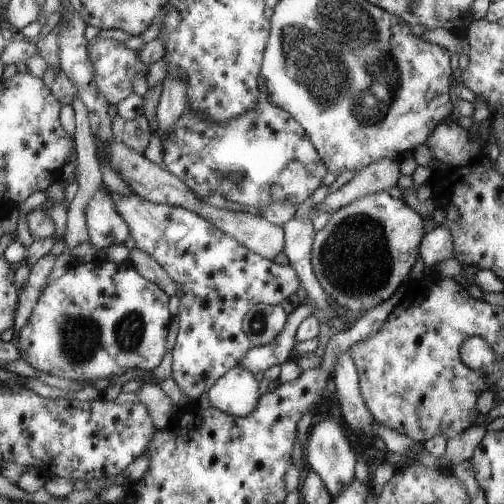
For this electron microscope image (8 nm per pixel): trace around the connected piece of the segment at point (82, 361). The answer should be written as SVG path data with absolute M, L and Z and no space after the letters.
M99 258L87 263L74 260L65 274L52 281L38 296L26 324L19 329L15 347L37 374L49 380L51 375L52 380L58 376L79 382L111 379L133 368L147 373L165 354L165 336L171 315L167 310L167 296L157 284L141 278L129 260L121 264Z

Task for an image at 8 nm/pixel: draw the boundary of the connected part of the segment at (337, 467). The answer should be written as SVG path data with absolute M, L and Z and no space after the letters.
M323 418L311 427L305 444L305 460L307 460L307 466L321 478L332 498L352 483L353 462L355 462L353 448L345 438L343 428L329 418Z

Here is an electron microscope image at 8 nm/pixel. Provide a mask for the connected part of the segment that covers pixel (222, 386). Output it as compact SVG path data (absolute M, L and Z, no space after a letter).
M241 365L231 367L207 391L211 407L232 417L244 417L249 414L261 396L257 391L259 383L253 375Z

